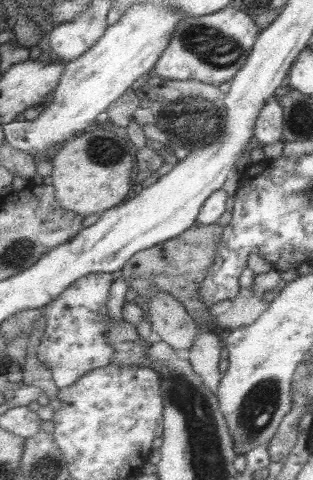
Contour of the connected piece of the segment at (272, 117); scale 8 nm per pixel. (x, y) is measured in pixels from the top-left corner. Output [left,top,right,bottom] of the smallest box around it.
[253,96,283,145]

